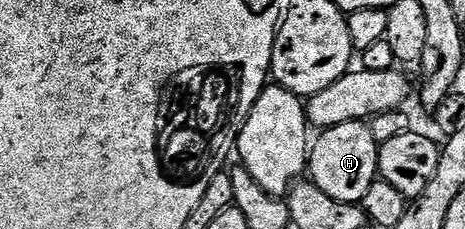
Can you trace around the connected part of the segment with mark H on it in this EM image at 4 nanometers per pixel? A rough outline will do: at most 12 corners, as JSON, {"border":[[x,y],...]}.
{"border":[[365,121],[322,130],[308,178],[332,200],[361,203],[379,177]]}

